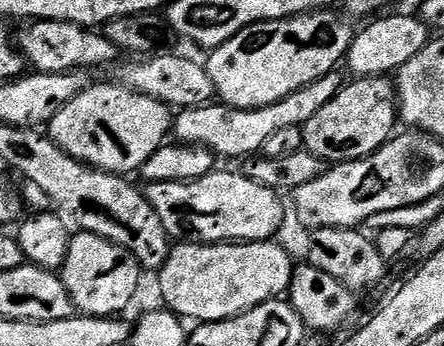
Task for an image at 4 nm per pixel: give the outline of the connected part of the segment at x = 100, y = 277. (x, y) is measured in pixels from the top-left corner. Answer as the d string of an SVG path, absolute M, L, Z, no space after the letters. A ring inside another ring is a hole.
M82 231L73 235L62 269L62 279L73 309L85 316L109 318L119 317L131 306L140 288L140 275L140 263L125 248L111 244L101 236Z

